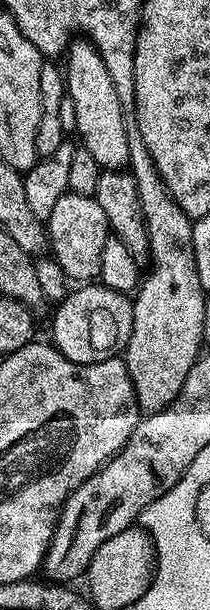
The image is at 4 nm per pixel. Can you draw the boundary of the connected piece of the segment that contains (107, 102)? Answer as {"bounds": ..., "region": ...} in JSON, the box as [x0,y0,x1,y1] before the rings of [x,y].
{"bounds":[64,37,130,169],"region":[[[78,37],[64,52],[64,78],[66,94],[76,108],[76,135],[80,145],[96,157],[103,169],[122,169],[130,162],[128,137],[124,133],[124,111],[120,97],[116,97],[116,85],[112,85],[112,73],[104,65],[104,57],[85,37]]]}

